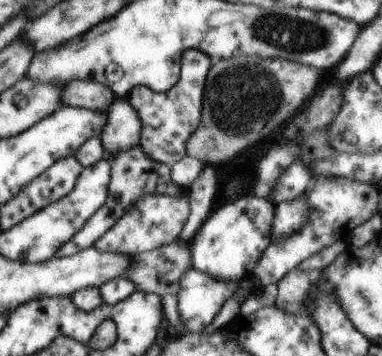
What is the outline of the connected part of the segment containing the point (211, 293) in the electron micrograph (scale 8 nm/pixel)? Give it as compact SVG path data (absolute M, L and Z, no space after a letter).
M196 270L187 271L182 276L182 280L179 283L178 295L176 296L177 309L187 331L178 335L201 333L201 329L211 323L213 317L219 311L219 307L237 293L240 281L241 279L234 282L231 280L219 280Z

